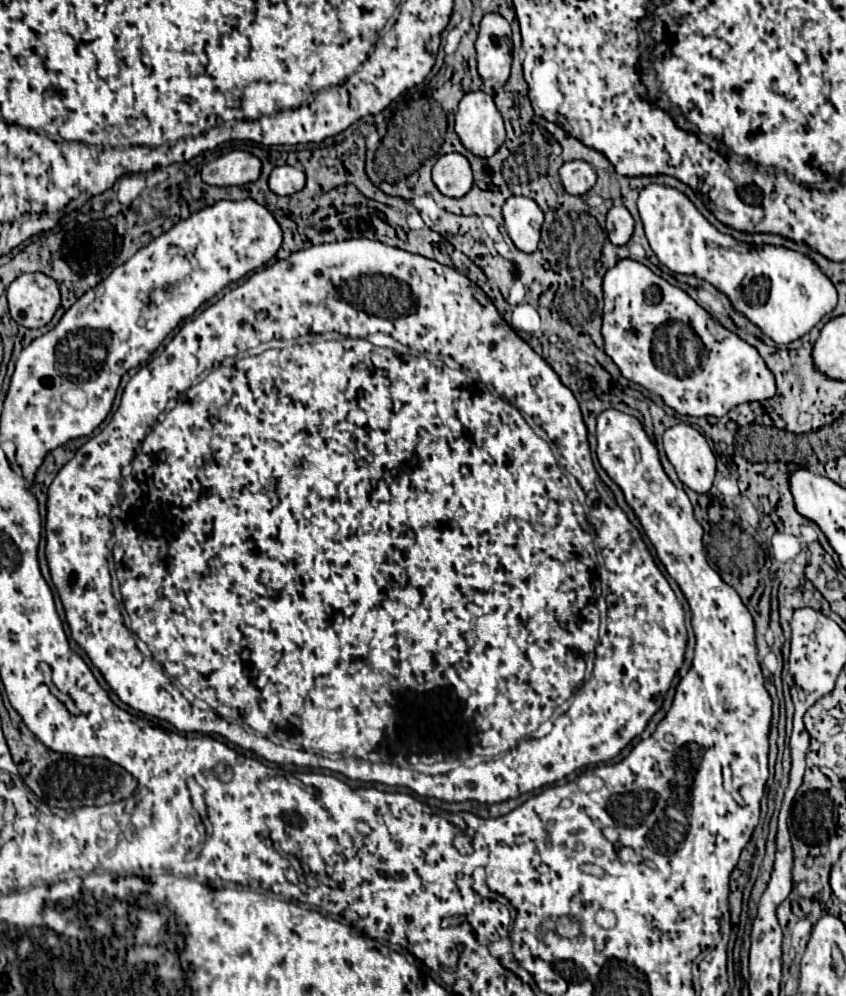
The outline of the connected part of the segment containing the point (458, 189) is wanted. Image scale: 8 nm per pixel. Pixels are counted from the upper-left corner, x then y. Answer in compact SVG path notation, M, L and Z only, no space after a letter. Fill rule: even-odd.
M448 153L436 161L432 179L442 195L460 199L472 187L472 169L466 157L462 157L460 153Z

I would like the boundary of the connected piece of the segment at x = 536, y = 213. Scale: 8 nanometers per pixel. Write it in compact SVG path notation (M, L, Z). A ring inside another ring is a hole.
M510 197L502 207L502 215L512 243L524 253L534 253L544 223L544 213L536 201L530 201L528 197Z

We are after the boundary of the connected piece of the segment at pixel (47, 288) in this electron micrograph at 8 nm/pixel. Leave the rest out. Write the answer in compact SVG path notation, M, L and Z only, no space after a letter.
M24 273L8 287L8 303L10 315L18 325L38 329L52 321L60 305L60 291L52 277Z

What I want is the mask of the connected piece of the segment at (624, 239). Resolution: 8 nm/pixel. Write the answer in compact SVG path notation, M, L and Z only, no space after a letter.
M614 205L606 217L606 231L614 245L626 245L634 233L634 219L624 205Z

